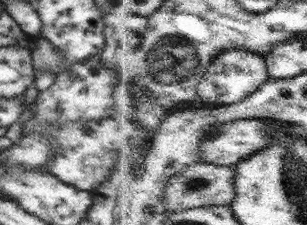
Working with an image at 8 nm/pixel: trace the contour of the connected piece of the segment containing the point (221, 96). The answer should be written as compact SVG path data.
M247 48L225 50L219 58L210 65L209 71L201 81L199 92L201 101L211 106L224 106L240 103L248 99L271 79L267 57L256 54Z

